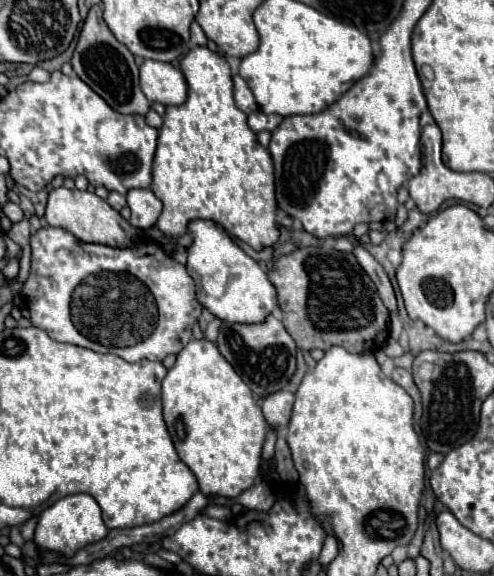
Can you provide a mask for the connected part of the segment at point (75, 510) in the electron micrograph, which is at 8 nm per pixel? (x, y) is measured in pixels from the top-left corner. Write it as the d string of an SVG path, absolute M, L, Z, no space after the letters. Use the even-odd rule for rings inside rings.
M77 493L77 495L67 495L67 497L59 499L57 503L53 503L51 507L47 507L41 513L33 541L41 551L53 551L53 553L59 553L61 557L69 559L79 549L101 541L105 535L107 535L107 527L103 525L101 509L99 509L97 501L87 493Z

